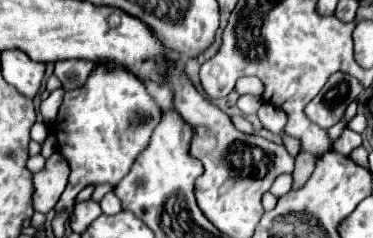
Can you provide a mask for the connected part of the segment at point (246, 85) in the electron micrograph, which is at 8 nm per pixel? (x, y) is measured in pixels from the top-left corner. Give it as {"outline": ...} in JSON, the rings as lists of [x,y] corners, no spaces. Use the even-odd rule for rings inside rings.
{"outline":[[[240,78],[236,82],[236,92],[240,96],[252,94],[252,96],[258,96],[260,98],[262,96],[262,82],[258,78]]]}

